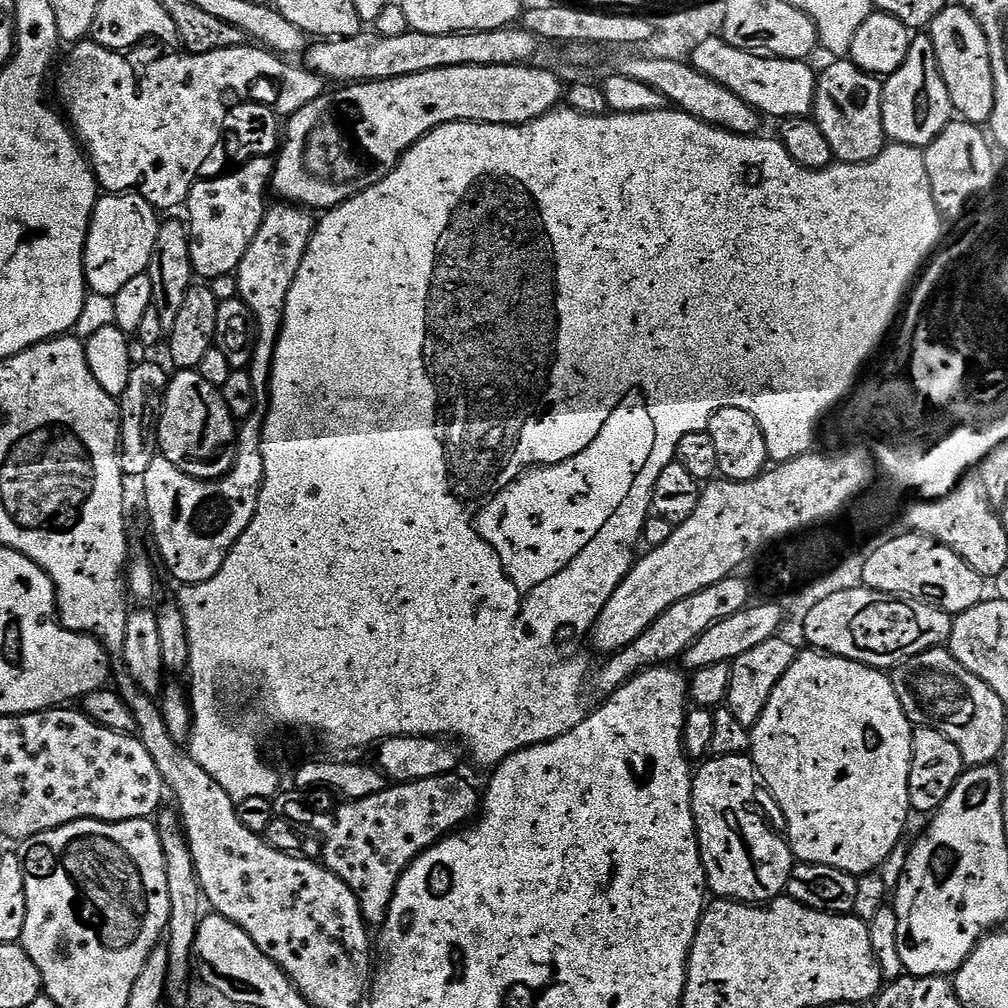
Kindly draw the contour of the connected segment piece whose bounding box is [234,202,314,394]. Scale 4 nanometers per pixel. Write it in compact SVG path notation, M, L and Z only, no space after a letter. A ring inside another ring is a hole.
M280 202L277 205L277 208L269 207L265 211L262 226L254 242L250 242L250 250L246 250L246 258L242 258L234 273L238 299L246 306L250 306L250 314L254 314L256 323L254 354L246 370L258 394L268 391L268 380L272 377L274 350L284 321L286 294L290 294L290 286L294 286L298 266L302 266L302 258L306 254L314 231L314 216L309 209L287 202Z

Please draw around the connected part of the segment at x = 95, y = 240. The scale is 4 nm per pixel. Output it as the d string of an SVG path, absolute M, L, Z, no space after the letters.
M137 192L104 194L96 201L84 247L84 283L89 293L116 296L130 278L145 275L162 223L157 209Z

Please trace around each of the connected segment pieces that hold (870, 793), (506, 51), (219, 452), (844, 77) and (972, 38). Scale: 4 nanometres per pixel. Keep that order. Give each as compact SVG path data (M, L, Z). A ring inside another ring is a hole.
M815 650L801 651L790 666L790 670L774 686L774 694L770 694L770 702L766 702L766 710L758 718L756 725L750 729L752 734L752 747L750 755L752 764L756 767L757 777L768 787L774 803L780 807L784 815L784 824L788 827L786 839L788 847L792 849L793 857L806 864L821 864L834 866L851 876L861 877L872 874L876 868L896 848L896 843L904 836L904 827L908 824L910 809L908 806L908 787L910 786L910 762L912 761L912 734L914 726L906 718L902 710L902 702L898 702L898 694L892 685L891 675L885 674L881 669L871 668L841 656L829 656L827 652Z
M522 26L499 28L493 32L459 32L458 34L422 34L409 31L395 38L379 36L374 30L362 30L345 40L320 40L307 49L307 71L324 77L325 81L367 82L393 80L426 70L454 66L510 66L528 64L542 48L541 41Z
M180 370L175 373L168 381L168 389L164 395L164 404L160 407L160 423L158 425L158 452L159 455L170 458L170 462L174 462L174 466L178 466L178 470L182 470L182 474L193 476L199 480L221 480L231 469L232 463L236 461L236 446L238 443L238 424L233 420L230 410L224 401L223 391L214 386L210 386L210 382L206 382L206 378L202 378L199 370Z
M836 58L816 77L816 101L812 107L816 125L826 134L833 157L841 164L865 164L886 147L882 122L884 85L877 77L863 72L851 59Z
M952 2L932 19L930 35L955 115L972 124L987 125L994 110L994 74L990 70L990 46L986 46L982 26L974 22L974 14Z

